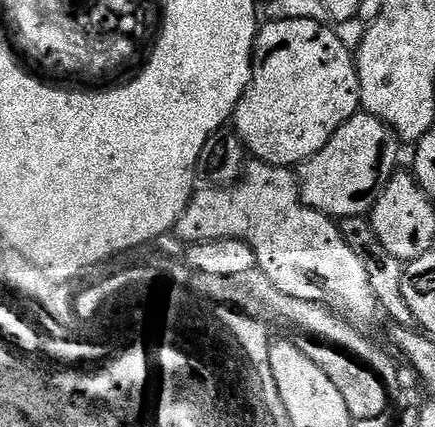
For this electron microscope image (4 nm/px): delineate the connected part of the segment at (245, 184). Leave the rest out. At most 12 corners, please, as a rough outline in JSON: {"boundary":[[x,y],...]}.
{"boundary":[[254,160],[199,189],[186,244],[246,242],[280,292],[380,314],[364,260],[302,203],[293,169]]}

